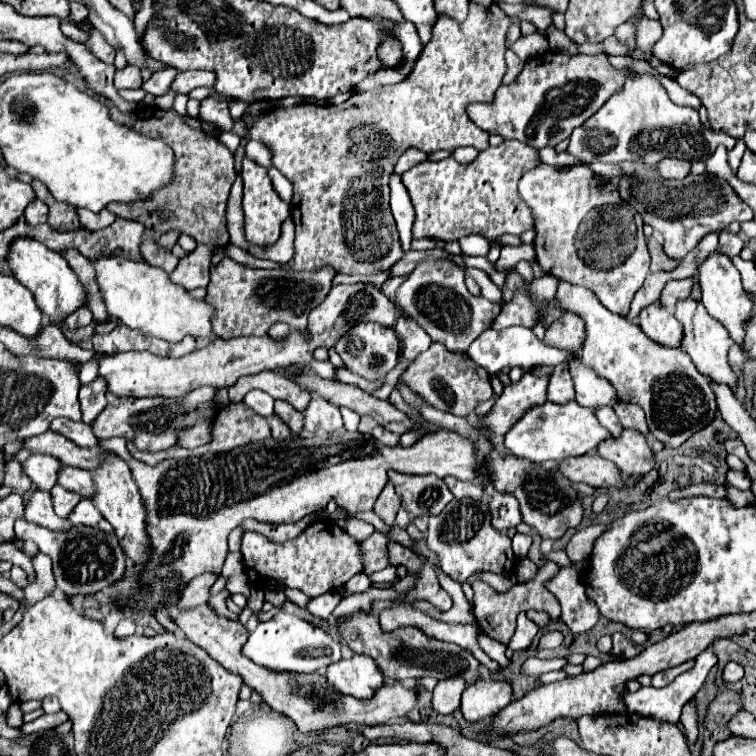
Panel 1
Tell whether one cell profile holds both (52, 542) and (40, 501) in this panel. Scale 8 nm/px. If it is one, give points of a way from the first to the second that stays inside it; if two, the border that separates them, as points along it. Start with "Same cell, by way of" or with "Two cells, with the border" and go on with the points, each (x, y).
Two cells, with the border (24, 517), (29, 523), (37, 524), (59, 533), (69, 532), (73, 526)

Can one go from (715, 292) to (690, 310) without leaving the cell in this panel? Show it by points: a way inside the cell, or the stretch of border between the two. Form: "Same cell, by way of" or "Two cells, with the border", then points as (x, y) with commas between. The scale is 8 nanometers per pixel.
Two cells, with the border (701, 302), (706, 307), (708, 314), (723, 324), (723, 327), (729, 332), (730, 338), (734, 340), (736, 346)

